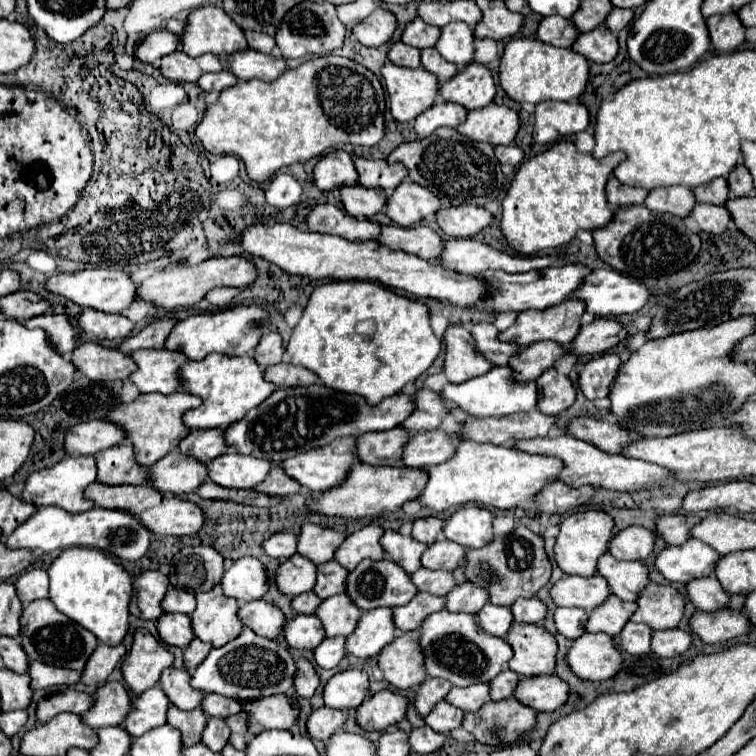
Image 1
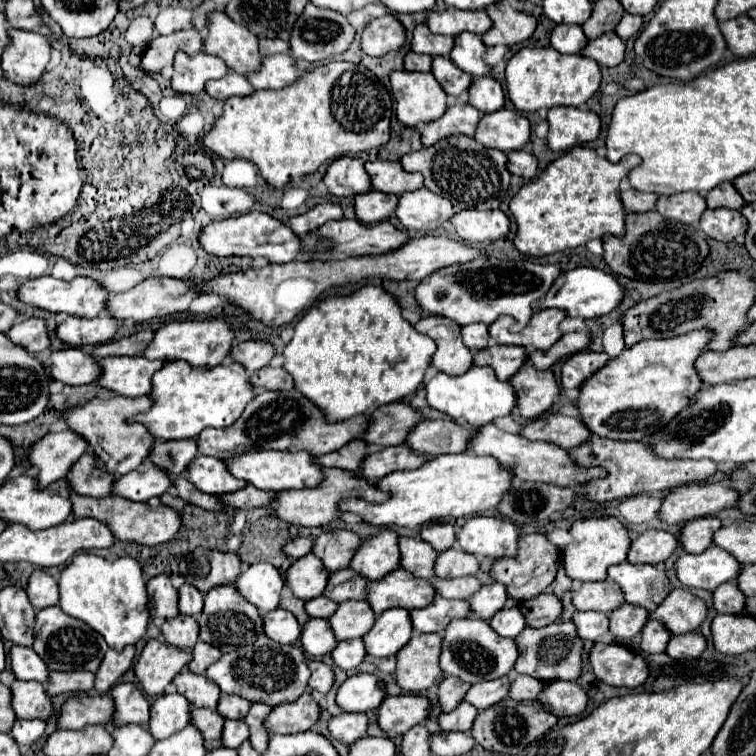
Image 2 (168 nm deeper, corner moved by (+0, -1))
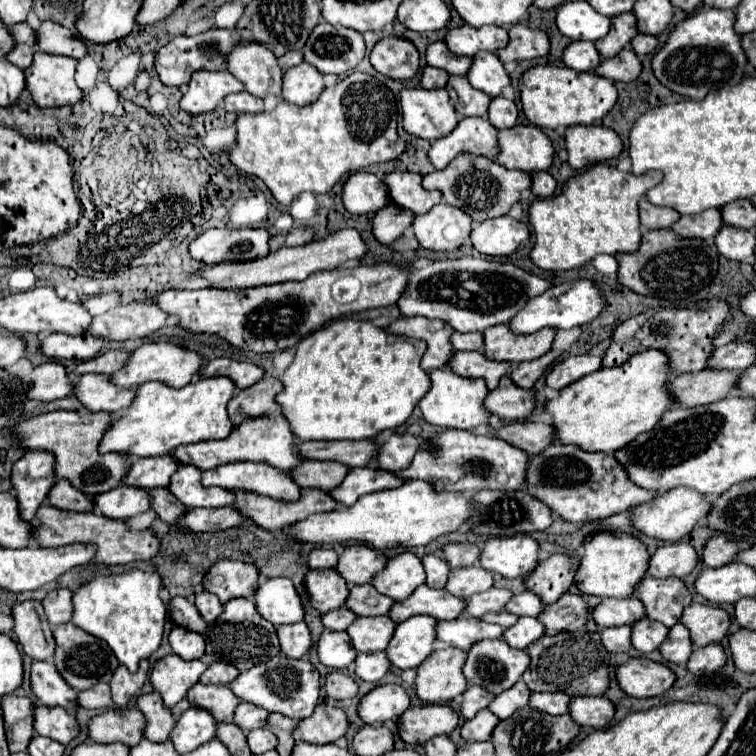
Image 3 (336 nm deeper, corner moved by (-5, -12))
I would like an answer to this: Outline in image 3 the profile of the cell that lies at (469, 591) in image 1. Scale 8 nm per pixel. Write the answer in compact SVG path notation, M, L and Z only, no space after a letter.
M522 592L518 596L512 596L506 604L506 612L516 614L516 616L538 616L542 612L542 608L544 608L544 604L532 592Z

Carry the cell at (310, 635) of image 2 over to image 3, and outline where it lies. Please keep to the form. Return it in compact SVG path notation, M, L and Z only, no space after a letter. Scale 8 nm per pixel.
M324 630L318 640L318 658L328 668L346 668L356 660L356 650L346 632Z

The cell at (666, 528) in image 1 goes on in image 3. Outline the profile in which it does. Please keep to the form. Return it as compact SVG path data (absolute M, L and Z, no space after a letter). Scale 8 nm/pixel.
M712 536L702 552L702 562L710 568L718 568L724 566L728 562L732 562L732 558L736 556L738 550L748 548L746 542L738 542L738 540L730 540L726 536Z

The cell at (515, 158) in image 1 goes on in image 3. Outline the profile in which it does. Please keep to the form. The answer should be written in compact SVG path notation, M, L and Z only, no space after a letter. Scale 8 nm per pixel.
M532 172L532 194L534 196L552 196L556 190L556 180L548 172Z

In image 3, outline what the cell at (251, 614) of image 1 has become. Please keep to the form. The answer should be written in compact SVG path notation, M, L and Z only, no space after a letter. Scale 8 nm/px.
M304 622L278 626L278 640L280 650L290 658L302 658L312 646L312 636Z

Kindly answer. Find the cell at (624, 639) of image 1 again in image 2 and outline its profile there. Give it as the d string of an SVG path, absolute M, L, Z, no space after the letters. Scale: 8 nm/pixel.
M651 619L643 629L641 649L645 653L663 653L671 639L671 631L657 619Z

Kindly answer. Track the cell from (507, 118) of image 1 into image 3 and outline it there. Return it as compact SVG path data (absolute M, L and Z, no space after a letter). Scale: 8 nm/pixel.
M522 126L498 130L498 164L514 170L548 170L554 148L550 138L538 126Z

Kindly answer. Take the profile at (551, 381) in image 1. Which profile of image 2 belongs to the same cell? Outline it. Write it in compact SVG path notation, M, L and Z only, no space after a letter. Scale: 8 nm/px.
M525 365L521 373L515 373L509 383L517 393L517 411L523 419L537 419L541 413L551 409L555 397L559 395L555 377L551 371L537 371Z

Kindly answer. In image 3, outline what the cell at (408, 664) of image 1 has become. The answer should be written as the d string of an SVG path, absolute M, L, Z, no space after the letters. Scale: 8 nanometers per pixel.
M458 648L434 650L416 668L416 696L424 704L450 702L466 690L462 666L466 652Z

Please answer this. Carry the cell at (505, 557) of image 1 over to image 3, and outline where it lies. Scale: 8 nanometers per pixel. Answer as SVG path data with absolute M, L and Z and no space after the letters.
M552 554L538 562L538 568L524 578L524 586L526 590L542 596L544 604L552 604L568 592L576 570L578 560L566 554Z

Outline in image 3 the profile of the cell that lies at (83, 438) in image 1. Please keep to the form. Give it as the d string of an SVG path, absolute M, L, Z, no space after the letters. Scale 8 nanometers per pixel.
M28 450L12 466L10 480L16 490L22 520L30 522L36 516L42 502L46 500L46 492L50 492L50 488L56 484L54 458L50 456L50 452Z

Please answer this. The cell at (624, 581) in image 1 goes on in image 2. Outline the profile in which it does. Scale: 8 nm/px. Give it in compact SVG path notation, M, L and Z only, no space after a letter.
M625 561L609 567L609 577L619 583L627 603L645 607L647 611L655 611L671 591L669 577L655 565L633 565Z

